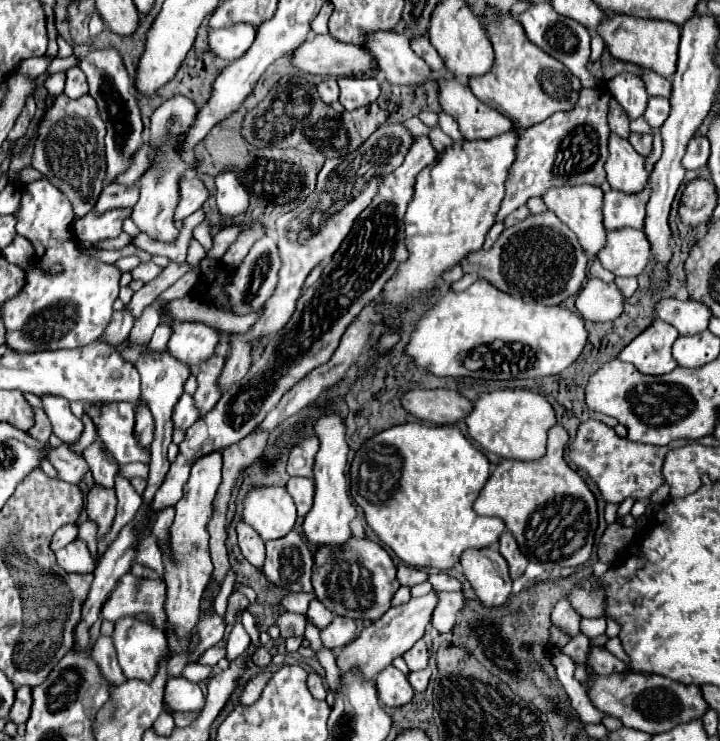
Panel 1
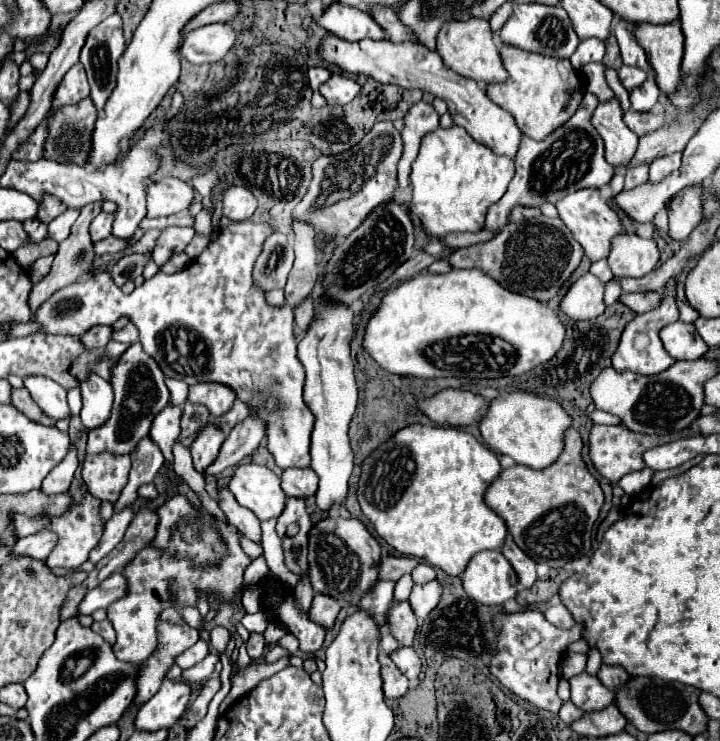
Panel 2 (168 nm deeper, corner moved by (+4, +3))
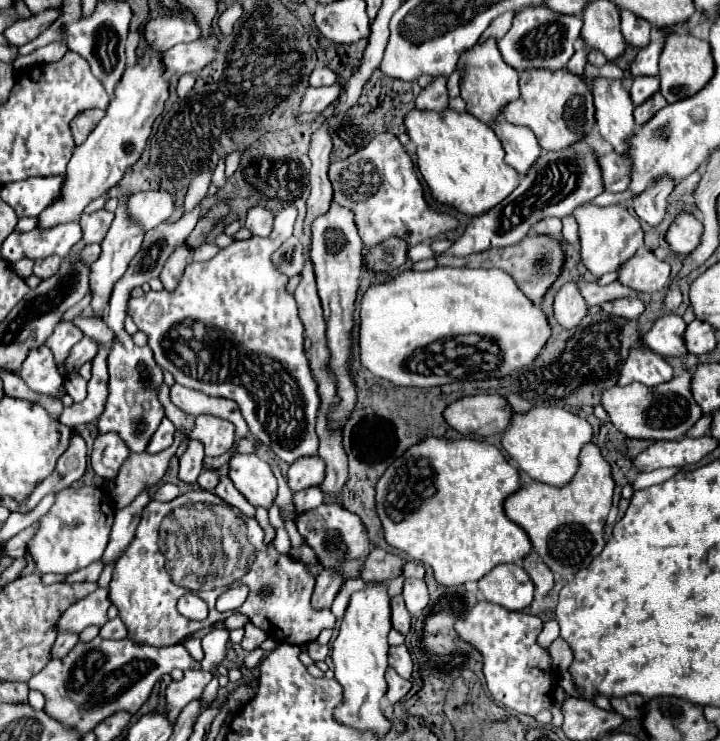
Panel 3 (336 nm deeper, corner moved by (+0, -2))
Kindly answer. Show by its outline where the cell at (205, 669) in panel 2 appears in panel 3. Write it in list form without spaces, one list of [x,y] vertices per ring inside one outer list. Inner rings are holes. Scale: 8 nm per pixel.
[[[184,671],[184,677],[180,681],[172,681],[166,687],[166,717],[170,725],[176,723],[180,711],[190,701],[194,701],[194,697],[202,695],[210,679],[212,675],[208,671]]]

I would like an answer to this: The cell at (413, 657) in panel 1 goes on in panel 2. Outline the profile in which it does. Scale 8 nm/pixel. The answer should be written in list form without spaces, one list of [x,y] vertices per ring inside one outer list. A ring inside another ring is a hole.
[[[394,602],[394,606],[386,612],[386,618],[388,618],[390,634],[398,640],[398,644],[412,648],[416,632],[418,632],[418,622],[416,622],[416,616],[414,616],[410,604]]]

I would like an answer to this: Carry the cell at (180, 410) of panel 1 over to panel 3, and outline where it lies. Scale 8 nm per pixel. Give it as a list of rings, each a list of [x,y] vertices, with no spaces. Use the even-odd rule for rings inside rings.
[[[164,417],[162,423],[160,423],[160,427],[156,429],[156,433],[152,435],[146,451],[148,453],[160,453],[160,451],[168,449],[172,445],[172,441],[174,441],[174,431],[176,431],[174,423],[168,417]]]

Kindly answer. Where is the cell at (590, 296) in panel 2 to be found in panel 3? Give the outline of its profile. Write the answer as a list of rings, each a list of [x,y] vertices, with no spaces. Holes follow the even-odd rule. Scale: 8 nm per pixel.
[[[566,283],[558,289],[554,297],[554,317],[558,325],[564,329],[572,329],[586,317],[586,301],[582,301],[582,295],[578,293],[578,287],[574,283]]]

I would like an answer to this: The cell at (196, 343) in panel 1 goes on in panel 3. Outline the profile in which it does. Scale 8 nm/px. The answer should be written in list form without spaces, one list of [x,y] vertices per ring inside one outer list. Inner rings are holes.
[[[292,205],[282,209],[274,219],[274,233],[270,237],[234,241],[230,247],[220,249],[220,253],[210,261],[188,263],[174,293],[164,289],[148,291],[138,299],[130,299],[128,305],[128,315],[134,319],[138,329],[148,335],[148,345],[156,363],[170,371],[176,383],[184,387],[236,401],[252,435],[286,463],[318,453],[318,437],[314,433],[318,391],[304,355],[304,327],[298,317],[296,299],[286,291],[288,277],[280,273],[272,261],[272,253],[292,237],[296,217],[298,211]]]

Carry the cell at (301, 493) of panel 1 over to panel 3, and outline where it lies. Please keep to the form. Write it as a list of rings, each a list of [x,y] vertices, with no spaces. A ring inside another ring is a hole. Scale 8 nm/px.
[[[300,457],[288,469],[288,485],[292,491],[308,489],[310,485],[320,485],[324,477],[324,461],[314,457]]]

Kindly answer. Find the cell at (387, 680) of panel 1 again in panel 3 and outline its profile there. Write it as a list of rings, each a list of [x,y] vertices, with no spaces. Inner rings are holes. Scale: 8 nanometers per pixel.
[[[392,667],[386,669],[386,683],[388,683],[386,699],[388,699],[390,703],[398,703],[398,701],[410,691],[410,687],[412,687],[412,683],[406,681],[406,679],[402,679]]]

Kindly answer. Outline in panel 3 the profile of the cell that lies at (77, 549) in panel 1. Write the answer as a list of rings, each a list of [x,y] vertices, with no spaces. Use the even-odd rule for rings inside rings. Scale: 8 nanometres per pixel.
[[[102,487],[62,489],[52,509],[42,517],[36,537],[28,543],[28,551],[40,573],[68,575],[90,563],[98,561],[108,545],[108,535],[114,523],[114,509],[110,507],[108,493]]]

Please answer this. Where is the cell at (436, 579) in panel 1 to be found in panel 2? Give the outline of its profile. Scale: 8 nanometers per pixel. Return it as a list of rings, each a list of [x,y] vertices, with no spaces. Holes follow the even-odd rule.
[[[418,564],[418,568],[414,568],[412,572],[412,578],[416,584],[426,584],[426,582],[436,580],[436,572],[428,564]]]

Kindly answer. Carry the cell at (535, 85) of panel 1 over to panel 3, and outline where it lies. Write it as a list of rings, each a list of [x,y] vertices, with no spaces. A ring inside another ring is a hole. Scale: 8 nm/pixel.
[[[530,69],[530,73],[522,73],[520,93],[522,97],[506,107],[506,121],[530,127],[546,151],[562,151],[576,141],[582,141],[596,123],[590,87],[566,69],[560,69],[558,73],[546,69]]]

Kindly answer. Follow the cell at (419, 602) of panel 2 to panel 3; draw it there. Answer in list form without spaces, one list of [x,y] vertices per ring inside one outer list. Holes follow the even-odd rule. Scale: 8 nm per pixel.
[[[406,579],[402,595],[406,599],[406,607],[408,607],[413,621],[416,621],[416,617],[420,615],[420,611],[426,607],[426,603],[430,599],[426,583],[422,579]]]

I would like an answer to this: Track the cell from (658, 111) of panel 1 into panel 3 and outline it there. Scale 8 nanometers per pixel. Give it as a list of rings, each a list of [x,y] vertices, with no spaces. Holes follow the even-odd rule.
[[[634,77],[632,89],[630,89],[634,105],[640,105],[642,101],[646,101],[646,97],[656,93],[658,89],[660,89],[660,79],[658,77]]]

